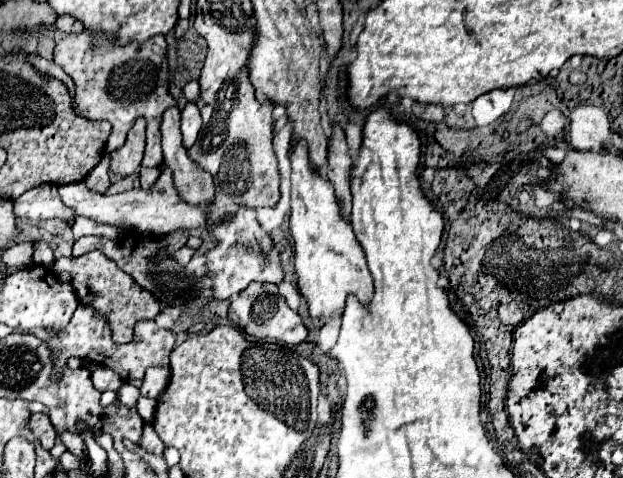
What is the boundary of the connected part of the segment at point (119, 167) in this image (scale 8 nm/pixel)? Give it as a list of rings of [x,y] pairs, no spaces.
[[[138,118],[132,130],[128,132],[126,144],[120,150],[112,152],[112,164],[110,170],[120,176],[134,176],[142,164],[142,154],[144,154],[144,130],[146,130],[146,120]]]

